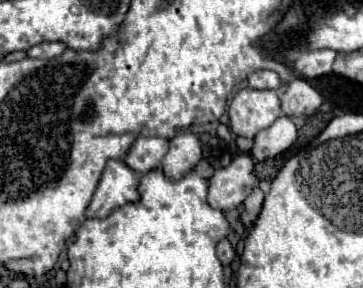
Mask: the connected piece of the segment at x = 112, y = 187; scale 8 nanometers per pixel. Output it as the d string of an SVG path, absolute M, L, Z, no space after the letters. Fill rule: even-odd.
M110 160L86 210L88 218L106 218L126 202L138 200L138 176L122 162Z

